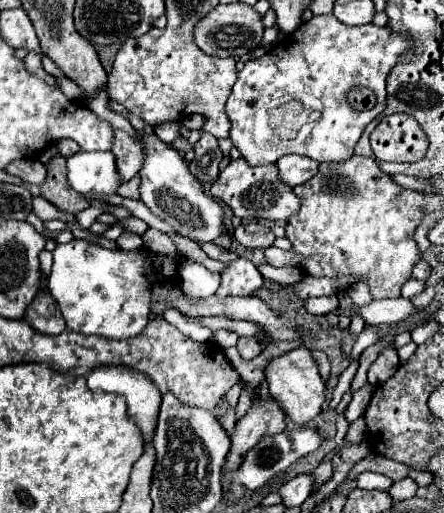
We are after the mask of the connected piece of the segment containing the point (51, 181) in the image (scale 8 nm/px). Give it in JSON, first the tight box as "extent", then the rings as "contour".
{"extent":[41,155,89,213],"contour":[[[57,155],[53,157],[47,165],[47,177],[45,183],[41,183],[41,195],[49,199],[57,209],[69,211],[69,213],[79,213],[89,207],[89,203],[71,189],[67,183],[67,173],[65,173],[65,157]]]}

